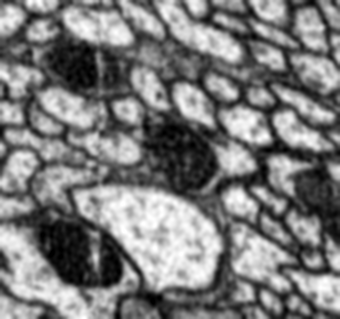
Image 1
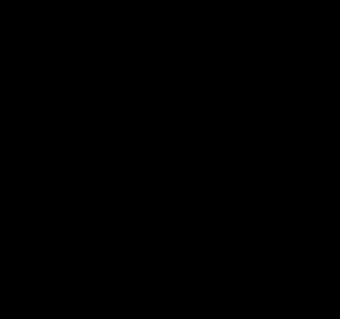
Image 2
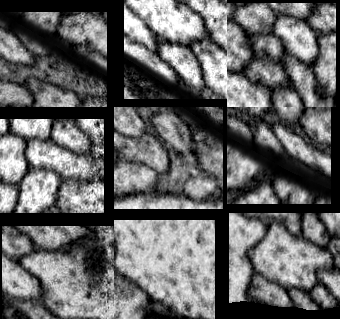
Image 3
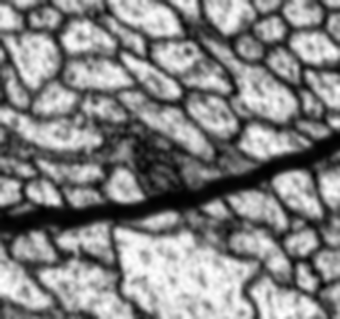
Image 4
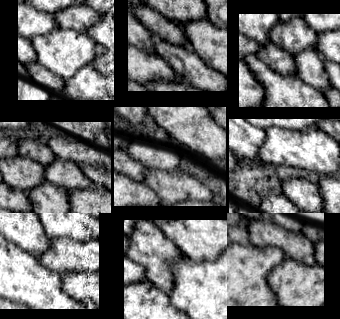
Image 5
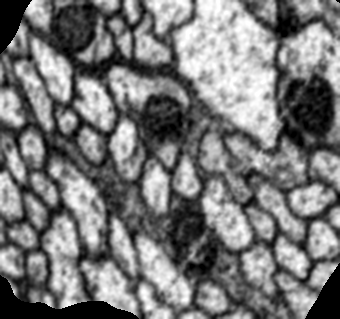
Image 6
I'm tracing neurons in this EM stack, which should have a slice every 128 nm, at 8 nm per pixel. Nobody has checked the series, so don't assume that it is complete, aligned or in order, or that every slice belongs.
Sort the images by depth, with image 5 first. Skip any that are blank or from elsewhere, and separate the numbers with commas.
5, 4, 3, 6, 1

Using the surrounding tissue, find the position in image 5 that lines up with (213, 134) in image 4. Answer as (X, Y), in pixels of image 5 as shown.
(213, 112)

